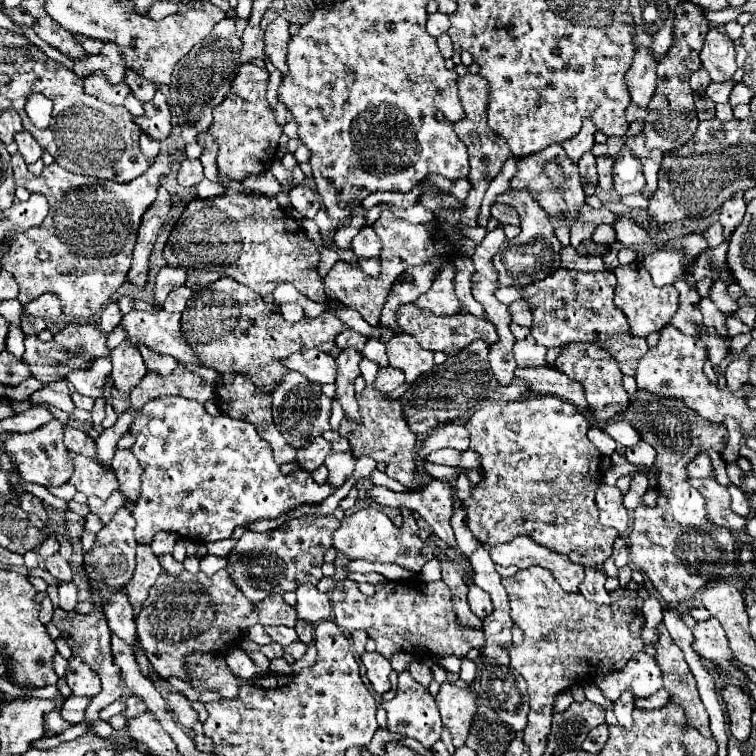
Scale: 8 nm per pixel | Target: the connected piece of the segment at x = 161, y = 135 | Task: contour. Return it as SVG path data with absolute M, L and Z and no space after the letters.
M156 92L154 100L150 104L144 104L144 114L134 118L134 124L140 128L140 132L148 134L154 140L164 140L170 136L172 130L172 114L170 106L162 92Z

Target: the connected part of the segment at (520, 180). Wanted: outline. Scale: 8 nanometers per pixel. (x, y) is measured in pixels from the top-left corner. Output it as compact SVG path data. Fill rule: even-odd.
M552 144L552 146L548 146L548 148L544 148L542 152L538 152L538 154L534 154L534 156L528 156L526 160L518 160L518 170L516 170L516 174L514 174L514 178L510 180L510 186L514 188L514 190L528 190L534 198L536 198L536 202L544 208L544 212L546 214L550 214L550 216L558 216L558 214L562 214L562 212L568 212L570 216L576 216L576 212L584 206L584 190L582 190L582 184L580 184L580 174L578 174L578 166L566 156L566 152L564 152L564 148L562 148L562 144ZM546 162L554 162L560 170L562 170L562 174L564 174L564 182L562 184L552 184L550 180L548 180L548 176L546 176L546 172L544 172L544 164Z

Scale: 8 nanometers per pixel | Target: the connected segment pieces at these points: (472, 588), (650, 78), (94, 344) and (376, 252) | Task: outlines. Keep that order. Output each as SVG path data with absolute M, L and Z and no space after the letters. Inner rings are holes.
M474 582L468 584L468 604L476 616L486 616L490 610L494 610L490 604L490 594L486 594Z
M636 52L630 70L626 72L626 84L630 98L636 106L648 106L656 88L656 60L650 60L646 52Z
M68 324L54 336L54 340L68 352L86 352L86 356L94 356L94 360L110 354L110 348L106 346L106 332L94 324Z
M364 228L360 230L358 236L354 236L352 250L356 252L356 256L362 256L362 258L378 258L382 250L382 242L372 228Z

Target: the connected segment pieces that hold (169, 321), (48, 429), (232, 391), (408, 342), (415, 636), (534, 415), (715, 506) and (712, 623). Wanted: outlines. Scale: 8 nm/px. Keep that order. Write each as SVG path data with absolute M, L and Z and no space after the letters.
M166 310L158 312L128 312L122 318L122 326L128 332L130 342L146 344L154 352L170 354L182 364L204 366L196 352L186 342L180 328L180 314L170 314Z
M52 420L50 424L38 428L38 432L30 432L30 434L10 434L4 440L4 450L12 456L14 460L14 468L18 472L18 476L26 482L34 482L46 488L52 486L62 486L70 480L72 476L72 460L70 460L70 452L62 442L62 428L64 424L60 420Z
M236 374L232 380L218 378L214 392L216 392L216 404L218 404L220 412L230 416L230 418L246 420L246 422L254 424L260 438L264 438L270 444L270 448L274 450L274 460L278 464L286 464L286 462L292 462L296 458L296 448L286 444L286 440L282 438L282 434L276 430L274 422L272 422L272 394L270 392L262 392L250 378L246 378L242 374Z
M402 332L386 344L386 350L390 366L400 368L408 384L412 384L420 374L428 372L434 366L434 353L424 350L412 336L406 336Z
M414 578L408 582L390 582L375 585L374 596L364 596L358 590L358 584L352 580L342 580L336 584L332 590L332 606L336 614L336 624L344 632L354 632L358 628L366 630L368 636L376 642L376 650L384 656L390 658L394 652L424 652L424 654L434 654L434 656L458 656L466 658L470 648L482 648L484 646L484 634L480 630L470 630L470 628L458 628L456 616L454 616L454 604L450 600L450 588L444 582L434 582L428 586L426 582Z
M536 396L516 402L488 402L478 408L464 426L470 432L470 450L480 454L484 474L470 498L464 500L468 528L480 542L498 546L510 542L514 536L530 536L536 544L594 570L612 556L612 544L620 534L598 522L594 504L594 494L602 484L602 454L588 440L586 432L590 424L578 406L556 396Z
M690 478L690 484L704 496L706 512L712 524L726 526L734 530L734 534L746 528L748 520L742 520L742 516L734 516L734 512L730 512L730 494L722 484L710 478Z
M708 618L704 622L696 622L696 626L692 628L692 632L694 632L692 648L696 650L696 654L700 658L706 658L706 660L718 664L734 680L744 682L748 678L744 672L740 672L738 668L734 668L734 664L732 664L734 656L732 656L728 644L726 644L726 636L724 636L724 630L722 630L722 626L720 626L718 620Z

